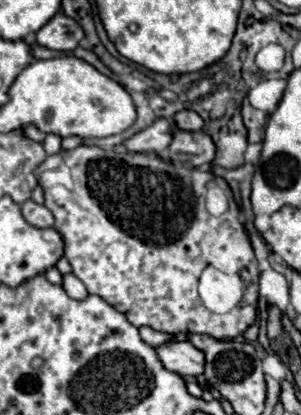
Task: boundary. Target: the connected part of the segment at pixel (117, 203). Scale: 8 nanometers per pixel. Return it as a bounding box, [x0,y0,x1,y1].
[36,145,258,339]

